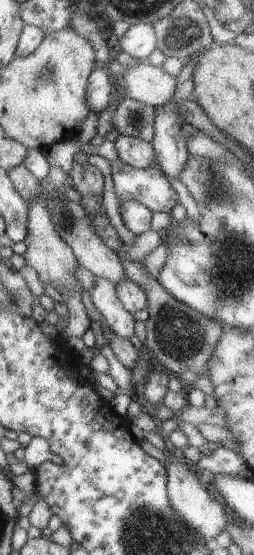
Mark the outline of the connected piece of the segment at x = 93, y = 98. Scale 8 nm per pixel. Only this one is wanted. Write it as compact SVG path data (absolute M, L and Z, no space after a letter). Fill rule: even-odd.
M109 69L93 70L93 73L87 79L87 107L91 113L100 115L110 103L114 78Z

